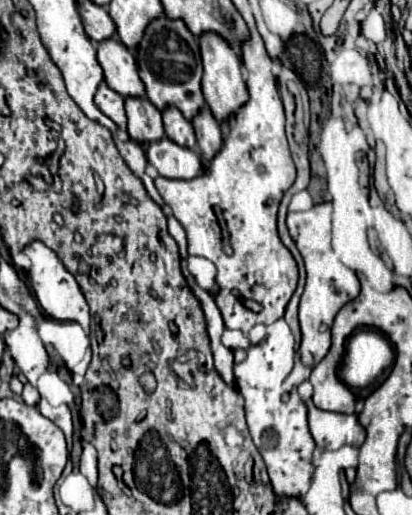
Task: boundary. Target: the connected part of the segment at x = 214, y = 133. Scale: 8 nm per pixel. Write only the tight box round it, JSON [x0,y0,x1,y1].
[192,106,222,160]

